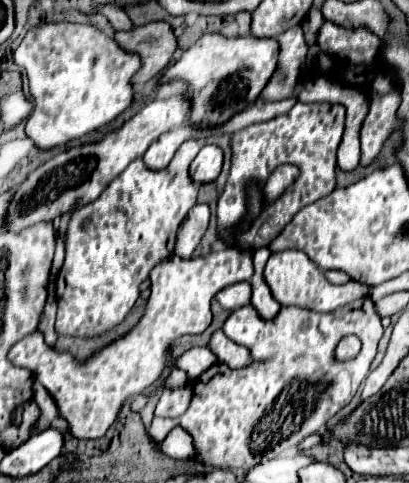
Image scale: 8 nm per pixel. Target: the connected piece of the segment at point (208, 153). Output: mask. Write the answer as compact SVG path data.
M207 144L201 148L201 152L191 162L191 178L195 182L213 182L223 166L223 150L219 146Z

